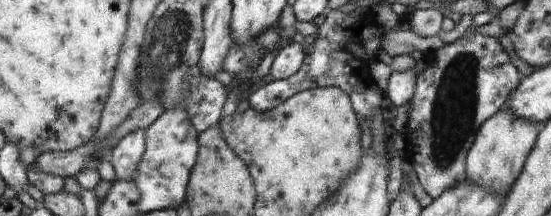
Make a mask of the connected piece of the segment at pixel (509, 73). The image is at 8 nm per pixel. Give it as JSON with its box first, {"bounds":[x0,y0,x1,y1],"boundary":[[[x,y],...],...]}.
{"bounds":[407,34,523,199],"boundary":[[[481,34],[463,35],[454,43],[429,52],[424,60],[424,70],[418,75],[407,121],[412,139],[409,148],[410,162],[424,191],[436,199],[467,179],[467,153],[475,143],[475,137],[487,120],[506,105],[508,97],[521,85],[523,75],[511,63],[498,39]]]}

